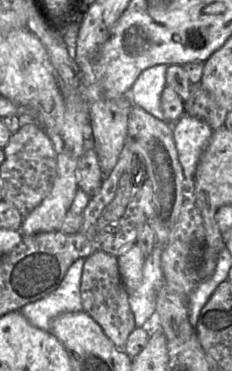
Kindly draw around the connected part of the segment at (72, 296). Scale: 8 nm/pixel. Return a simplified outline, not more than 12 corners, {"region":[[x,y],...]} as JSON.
{"region":[[77,259],[53,292],[20,309],[50,332],[54,318],[83,310]]}

